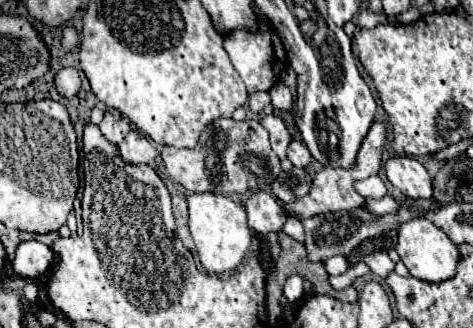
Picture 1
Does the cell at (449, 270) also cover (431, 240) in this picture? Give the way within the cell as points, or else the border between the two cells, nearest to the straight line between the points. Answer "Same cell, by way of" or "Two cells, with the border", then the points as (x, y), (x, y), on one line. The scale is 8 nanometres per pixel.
Same cell, by way of (444, 252)

